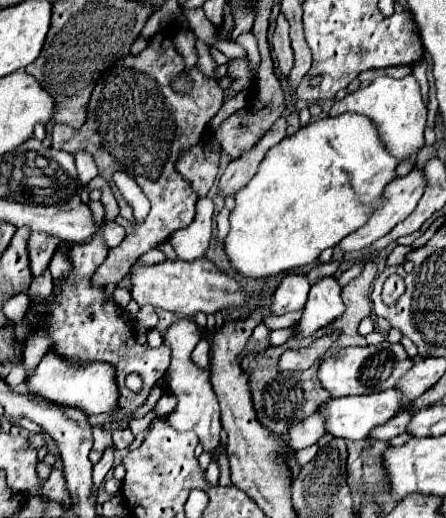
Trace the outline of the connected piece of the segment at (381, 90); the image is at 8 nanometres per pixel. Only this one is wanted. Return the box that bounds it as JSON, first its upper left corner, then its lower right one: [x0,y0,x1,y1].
[329,75,427,161]

